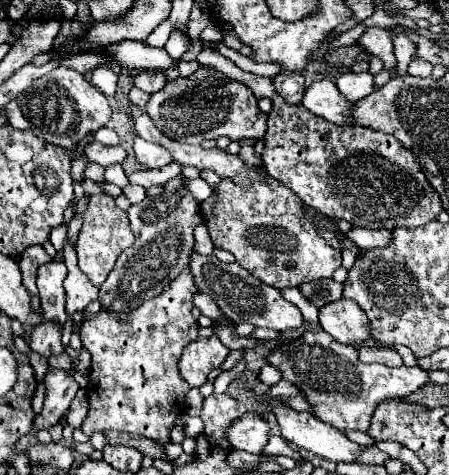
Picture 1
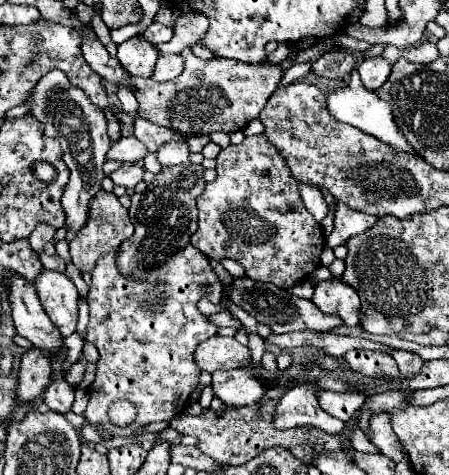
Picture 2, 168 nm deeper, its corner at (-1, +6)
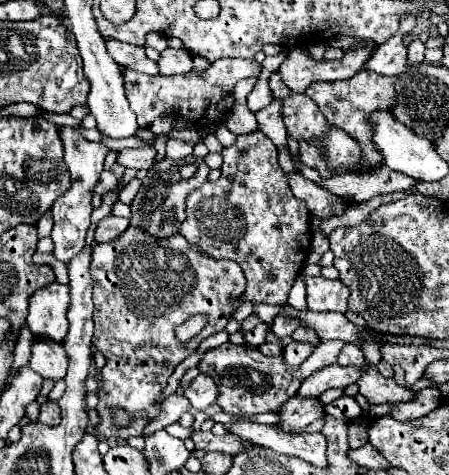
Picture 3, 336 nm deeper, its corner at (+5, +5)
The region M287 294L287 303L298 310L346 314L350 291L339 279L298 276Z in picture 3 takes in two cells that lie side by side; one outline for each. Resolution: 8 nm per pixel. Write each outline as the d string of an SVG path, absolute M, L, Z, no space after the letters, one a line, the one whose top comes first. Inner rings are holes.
M302 276L295 278L292 288L287 294L287 303L291 304L294 308L298 310L308 310L307 306L307 288Z
M303 276L307 290L308 310L346 314L350 291L339 279Z

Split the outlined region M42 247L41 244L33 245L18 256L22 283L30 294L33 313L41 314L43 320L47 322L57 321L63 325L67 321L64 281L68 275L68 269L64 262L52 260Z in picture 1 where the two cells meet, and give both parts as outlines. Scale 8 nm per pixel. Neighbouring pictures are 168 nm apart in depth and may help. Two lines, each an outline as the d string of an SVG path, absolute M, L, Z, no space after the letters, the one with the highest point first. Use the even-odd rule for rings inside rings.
M41 244L33 245L26 248L26 250L18 256L22 283L27 293L30 294L31 310L37 314L41 314L42 312L39 291L36 286L37 270L40 265L44 265L44 263L52 260L42 247Z
M51 260L40 265L37 270L36 286L41 302L41 316L47 322L57 321L60 325L67 321L64 290L64 281L68 275L66 268L64 262Z

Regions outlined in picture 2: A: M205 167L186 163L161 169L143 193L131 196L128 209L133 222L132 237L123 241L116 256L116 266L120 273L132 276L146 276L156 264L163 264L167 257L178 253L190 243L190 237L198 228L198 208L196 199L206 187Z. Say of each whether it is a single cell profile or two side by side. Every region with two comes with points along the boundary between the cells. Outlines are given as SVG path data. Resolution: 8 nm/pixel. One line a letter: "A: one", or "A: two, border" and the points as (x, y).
A: one

